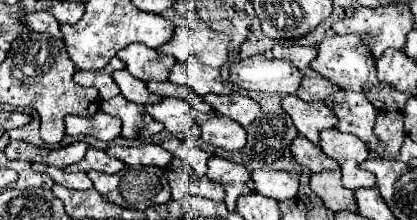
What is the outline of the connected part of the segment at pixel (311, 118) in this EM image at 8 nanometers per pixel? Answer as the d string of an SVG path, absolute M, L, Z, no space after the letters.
M295 95L283 97L283 111L293 119L297 131L311 143L319 141L319 133L323 129L335 127L339 123L335 113L329 107L325 107L325 103L321 101L307 103Z

